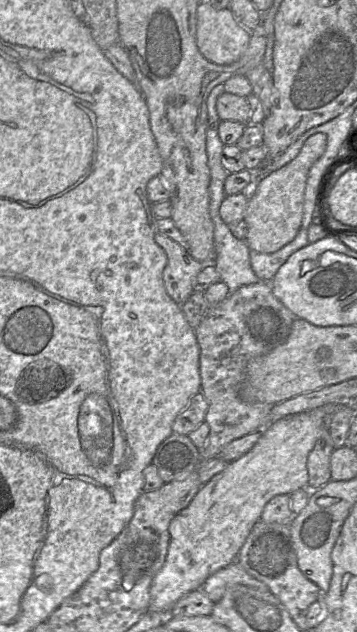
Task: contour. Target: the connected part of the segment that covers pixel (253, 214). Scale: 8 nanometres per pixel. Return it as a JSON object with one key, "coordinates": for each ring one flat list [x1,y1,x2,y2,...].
{"coordinates":[[318,133,307,139,299,154,282,168,258,179,255,186,248,189,248,205,243,220,247,225,245,242,250,250,263,254,277,252,290,243,298,234,303,217,304,193,308,172,312,164,318,160,326,150,327,137]]}

